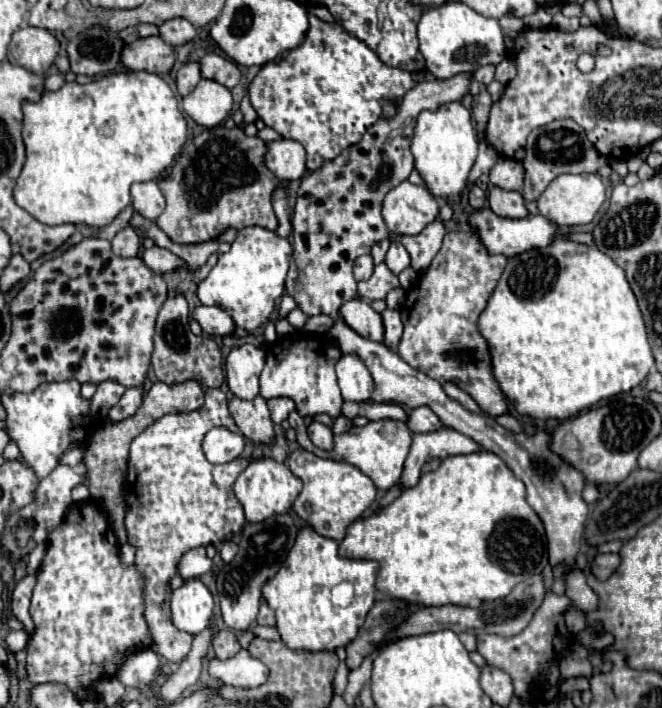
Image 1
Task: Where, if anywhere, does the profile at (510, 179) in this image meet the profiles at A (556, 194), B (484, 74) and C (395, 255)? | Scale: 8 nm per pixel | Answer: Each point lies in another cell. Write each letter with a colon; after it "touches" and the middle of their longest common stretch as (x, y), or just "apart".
A: apart
B: apart
C: apart

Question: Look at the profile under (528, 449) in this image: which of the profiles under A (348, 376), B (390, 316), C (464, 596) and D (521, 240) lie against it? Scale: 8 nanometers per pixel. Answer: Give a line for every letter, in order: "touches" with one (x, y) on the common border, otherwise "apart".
A: touches (367, 369)
B: touches (387, 346)
C: touches (525, 497)
D: apart

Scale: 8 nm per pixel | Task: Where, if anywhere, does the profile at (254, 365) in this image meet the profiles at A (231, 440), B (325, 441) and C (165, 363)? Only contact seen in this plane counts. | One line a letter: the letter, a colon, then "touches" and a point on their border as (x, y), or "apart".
A: apart
B: apart
C: touches (224, 370)

